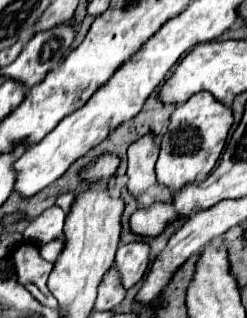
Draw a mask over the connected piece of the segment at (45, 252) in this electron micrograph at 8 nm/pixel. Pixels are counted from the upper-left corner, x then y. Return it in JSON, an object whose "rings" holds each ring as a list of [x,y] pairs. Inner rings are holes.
{"rings":[[[54,239],[54,241],[46,243],[46,245],[42,245],[38,251],[40,251],[40,257],[42,259],[46,259],[46,261],[52,263],[60,255],[60,251],[62,251],[62,241],[60,239]]]}

